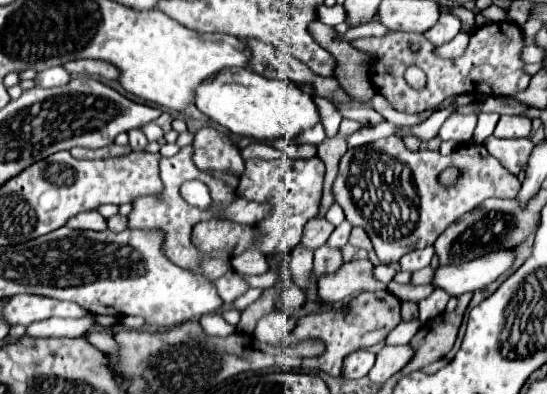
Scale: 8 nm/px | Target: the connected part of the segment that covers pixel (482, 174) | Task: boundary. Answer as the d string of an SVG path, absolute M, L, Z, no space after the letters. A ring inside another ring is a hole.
M388 136L360 148L348 148L348 152L340 158L338 176L332 186L334 200L342 206L346 220L352 226L360 226L370 236L374 250L382 264L396 264L406 252L416 248L426 248L436 242L436 238L462 214L474 210L486 198L516 198L520 192L520 180L508 172L494 156L488 154L484 144L468 142L458 146L452 154L442 156L440 152L418 150L410 152L398 136ZM446 168L458 168L460 178L452 186L444 186L440 182L440 174Z

